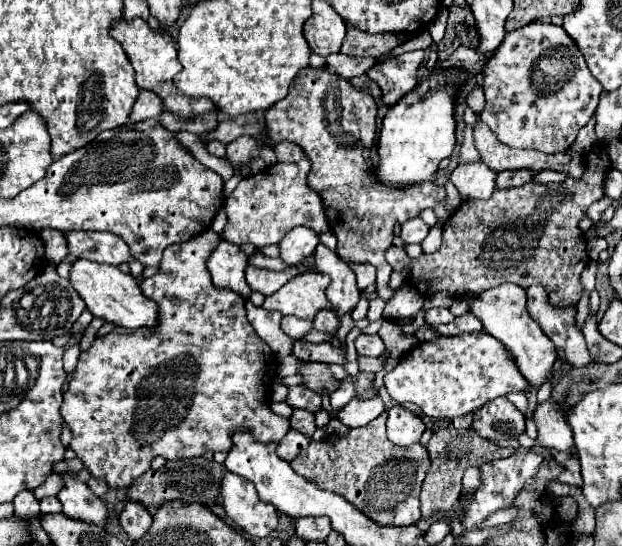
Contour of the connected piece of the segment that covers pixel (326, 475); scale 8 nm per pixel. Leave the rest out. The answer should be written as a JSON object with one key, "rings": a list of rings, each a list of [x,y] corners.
{"rings":[[[385,412],[371,424],[355,428],[347,438],[333,438],[331,442],[311,442],[293,462],[291,468],[317,482],[321,490],[333,490],[349,500],[357,510],[377,524],[411,526],[421,518],[419,492],[425,472],[429,468],[427,448],[413,444],[411,448],[399,448],[387,440]]]}

